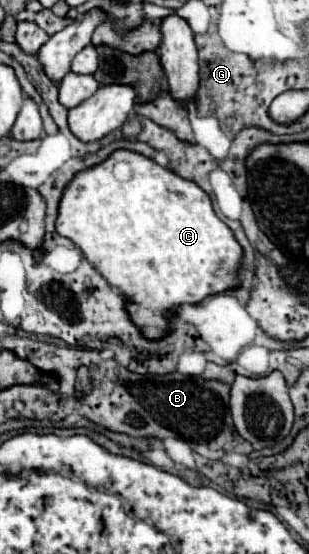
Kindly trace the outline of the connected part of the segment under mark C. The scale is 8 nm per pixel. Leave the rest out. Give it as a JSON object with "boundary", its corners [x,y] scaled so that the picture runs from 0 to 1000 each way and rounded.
{"boundary":[[[398,267],[236,318],[197,354],[178,415],[256,444],[269,462],[359,516],[411,531],[430,545],[411,552],[424,578],[476,610],[515,610],[540,599],[534,567],[553,563],[560,552],[631,549],[676,531],[754,520],[761,484],[786,458],[754,419],[689,383],[663,343],[625,325],[515,300],[502,289]]]}

